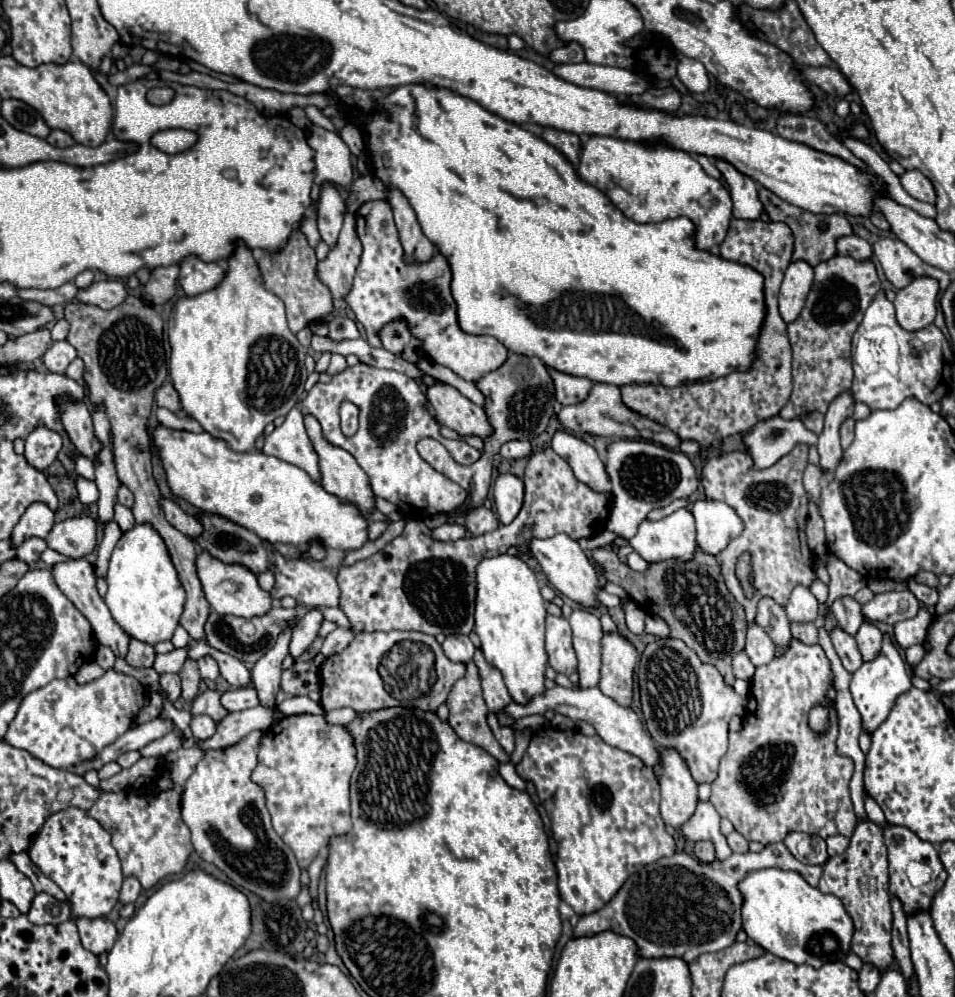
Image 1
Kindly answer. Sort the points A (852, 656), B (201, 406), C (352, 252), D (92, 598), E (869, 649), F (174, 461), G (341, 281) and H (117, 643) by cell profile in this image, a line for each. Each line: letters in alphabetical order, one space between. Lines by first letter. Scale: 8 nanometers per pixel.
A
B
C G
D H
E
F

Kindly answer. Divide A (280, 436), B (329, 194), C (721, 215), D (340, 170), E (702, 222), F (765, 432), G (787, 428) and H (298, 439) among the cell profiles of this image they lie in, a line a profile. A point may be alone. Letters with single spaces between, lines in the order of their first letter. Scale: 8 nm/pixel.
A H
B
C E
D
F G

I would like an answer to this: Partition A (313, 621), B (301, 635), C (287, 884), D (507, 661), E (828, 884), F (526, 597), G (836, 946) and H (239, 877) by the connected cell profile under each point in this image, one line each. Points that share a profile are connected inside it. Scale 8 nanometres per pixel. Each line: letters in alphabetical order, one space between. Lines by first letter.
A B
C H
D F
E
G

